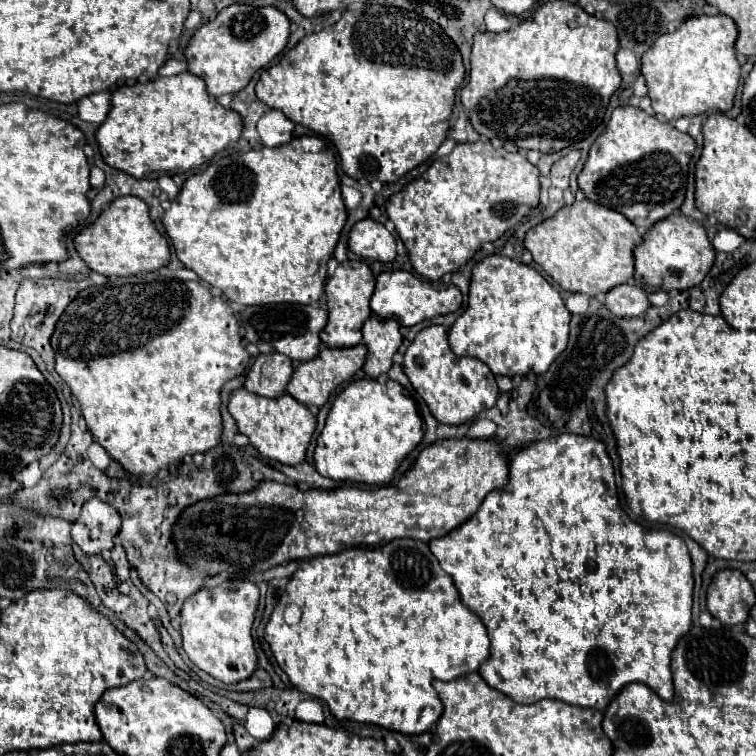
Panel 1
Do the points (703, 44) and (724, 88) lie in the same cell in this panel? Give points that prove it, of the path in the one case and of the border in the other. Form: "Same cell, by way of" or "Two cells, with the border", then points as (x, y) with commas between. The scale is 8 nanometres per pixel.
Same cell, by way of (711, 66)

